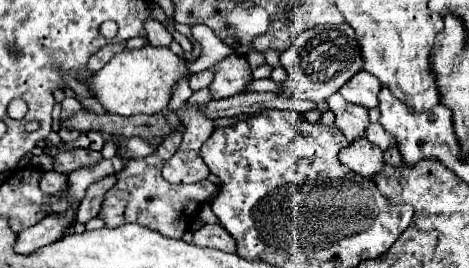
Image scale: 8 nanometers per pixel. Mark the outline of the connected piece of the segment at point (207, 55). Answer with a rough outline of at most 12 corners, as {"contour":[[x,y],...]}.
{"contour":[[192,26],[202,54],[189,63],[188,76],[214,66],[234,50],[208,26]]}

